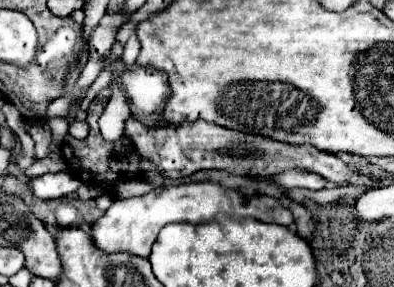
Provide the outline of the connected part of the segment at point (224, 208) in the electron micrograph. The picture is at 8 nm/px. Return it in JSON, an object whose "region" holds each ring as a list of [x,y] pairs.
{"region":[[[187,183],[187,185],[161,187],[143,197],[113,201],[113,205],[91,225],[91,241],[97,249],[105,253],[129,253],[137,257],[149,257],[157,233],[165,225],[179,221],[187,221],[191,225],[209,223],[217,213],[225,213],[229,217],[253,217],[265,223],[281,223],[281,225],[293,223],[291,211],[285,209],[281,201],[275,197],[257,195],[245,199],[239,191],[225,189],[215,183]]]}

